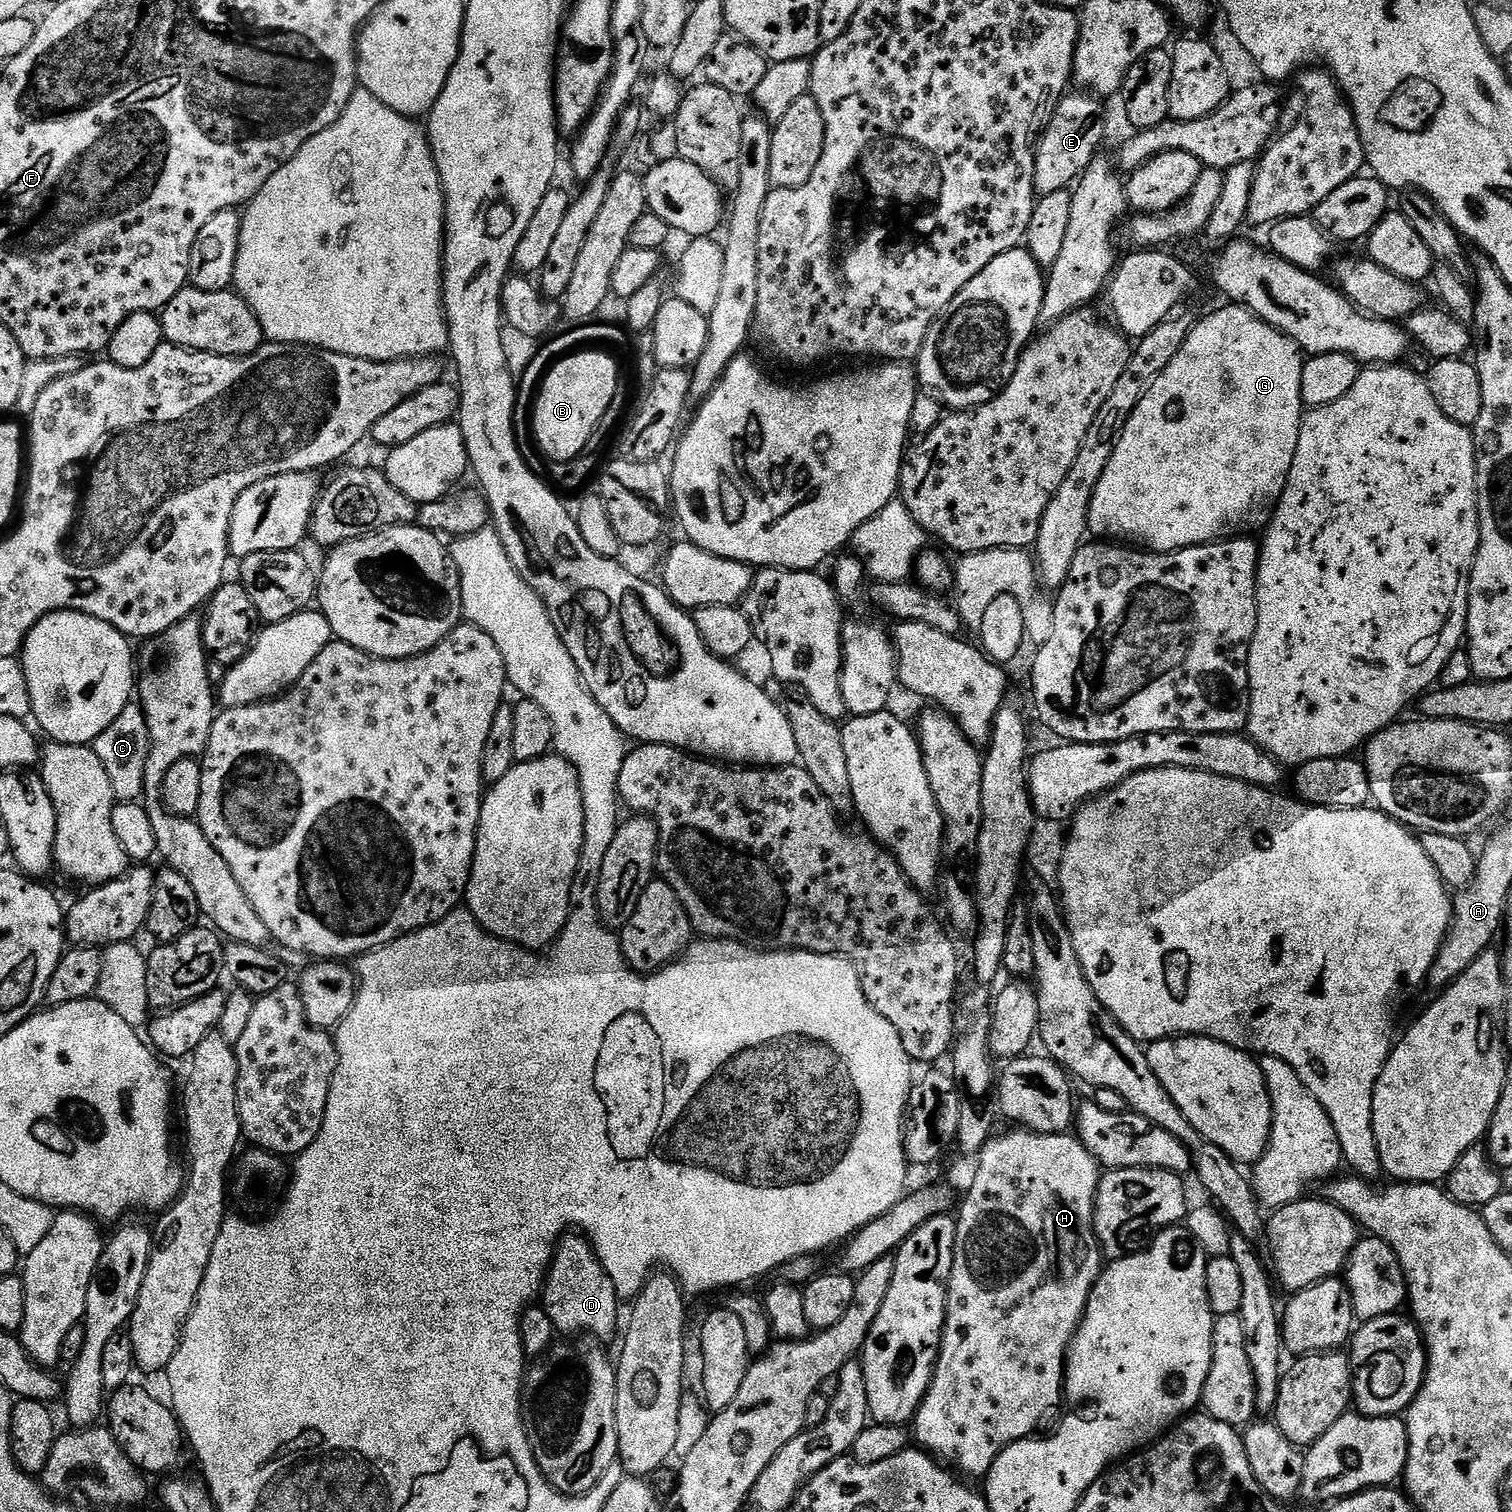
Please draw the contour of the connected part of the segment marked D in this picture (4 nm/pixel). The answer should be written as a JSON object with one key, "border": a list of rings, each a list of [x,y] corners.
{"border":[[[569,1231],[556,1242],[548,1275],[544,1278],[542,1307],[546,1314],[550,1314],[550,1322],[554,1322],[557,1333],[569,1332],[567,1335],[572,1338],[595,1338],[608,1342],[616,1327],[617,1332],[621,1327],[622,1301],[616,1292],[616,1283],[610,1274],[606,1274],[587,1236],[579,1231]]]}

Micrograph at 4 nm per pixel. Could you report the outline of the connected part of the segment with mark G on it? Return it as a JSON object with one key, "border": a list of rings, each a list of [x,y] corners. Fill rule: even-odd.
{"border":[[[1229,303],[1227,307],[1210,313],[1205,320],[1197,319],[1193,323],[1192,331],[1182,350],[1178,350],[1174,362],[1170,362],[1170,366],[1166,366],[1166,370],[1158,374],[1154,386],[1146,390],[1134,414],[1130,414],[1130,422],[1126,422],[1126,430],[1122,430],[1122,438],[1118,438],[1114,458],[1110,458],[1110,466],[1106,466],[1106,474],[1102,474],[1102,482],[1098,482],[1098,490],[1094,490],[1094,498],[1090,502],[1088,530],[1093,537],[1131,542],[1149,552],[1176,552],[1179,548],[1193,548],[1233,534],[1247,533],[1244,532],[1247,528],[1263,529],[1272,519],[1276,502],[1286,490],[1290,466],[1294,466],[1294,450],[1298,450],[1300,423],[1303,422],[1306,411],[1302,402],[1302,370],[1306,356],[1289,336],[1260,320],[1249,308],[1233,303]]]}

